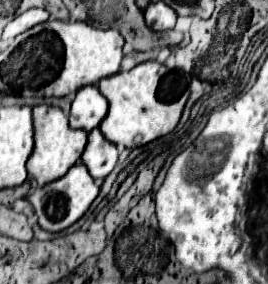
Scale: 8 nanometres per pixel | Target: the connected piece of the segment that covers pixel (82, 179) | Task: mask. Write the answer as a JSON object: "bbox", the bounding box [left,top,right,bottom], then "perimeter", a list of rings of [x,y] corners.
{"bbox":[27,162,99,232],"perimeter":[[[77,162],[63,178],[53,180],[51,184],[45,184],[43,188],[35,188],[27,196],[27,200],[33,204],[33,210],[37,214],[37,222],[43,230],[61,232],[85,214],[85,210],[91,206],[91,202],[97,198],[97,194],[99,194],[99,186],[93,182],[89,170],[85,168],[85,164]]]}

